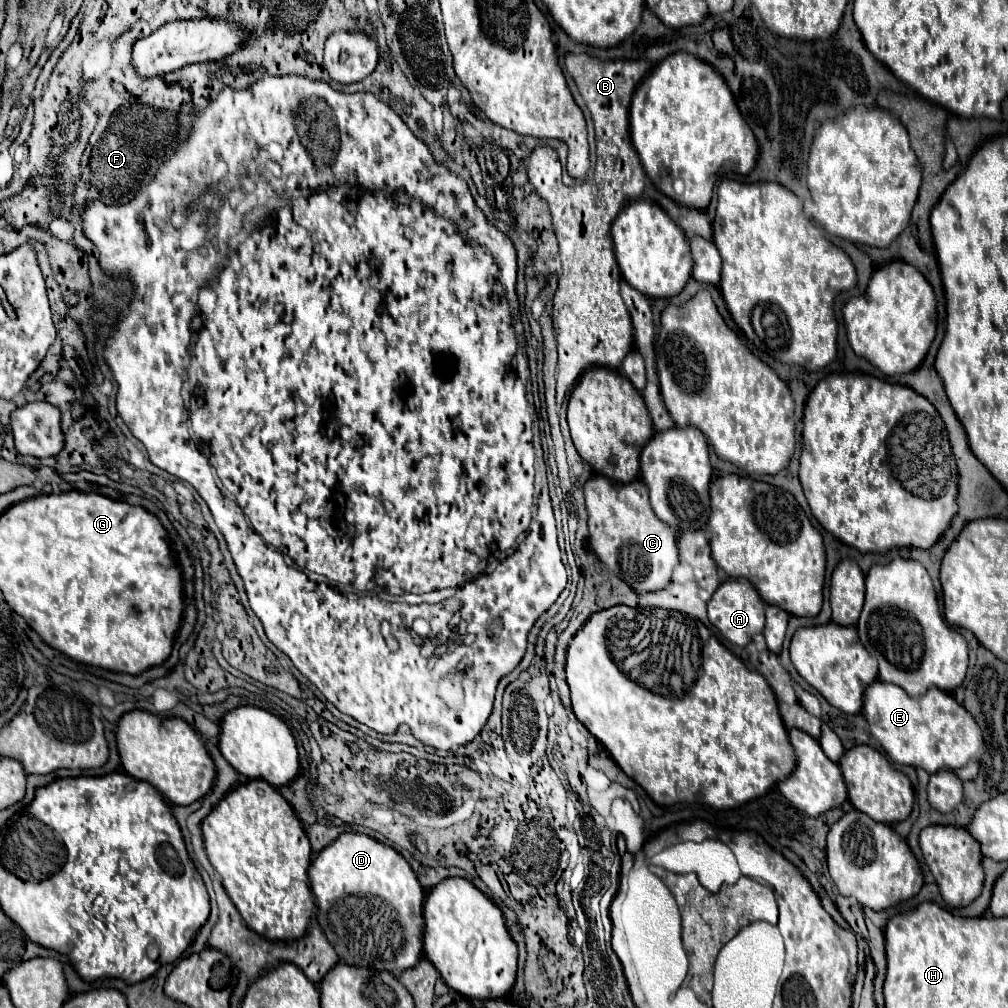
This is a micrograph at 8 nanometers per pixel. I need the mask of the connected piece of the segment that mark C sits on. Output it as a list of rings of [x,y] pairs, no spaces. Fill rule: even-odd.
[[[595,474],[585,482],[583,492],[589,514],[589,542],[599,560],[637,592],[663,590],[671,582],[671,572],[679,562],[677,542],[673,528],[651,512],[649,492],[643,480],[619,484]]]

